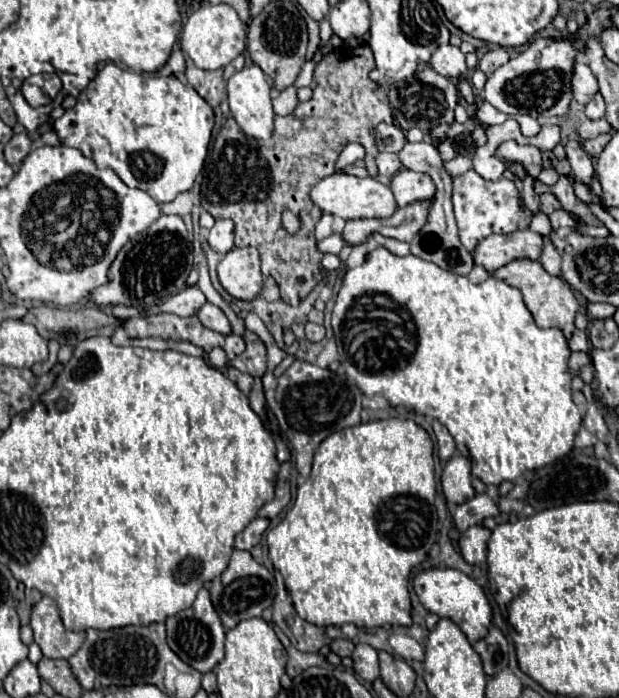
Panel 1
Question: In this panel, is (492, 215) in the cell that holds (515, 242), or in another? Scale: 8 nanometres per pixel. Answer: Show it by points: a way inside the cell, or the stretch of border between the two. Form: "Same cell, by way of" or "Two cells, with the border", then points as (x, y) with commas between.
Two cells, with the border (472, 254), (477, 243), (489, 235), (506, 235), (529, 228)

